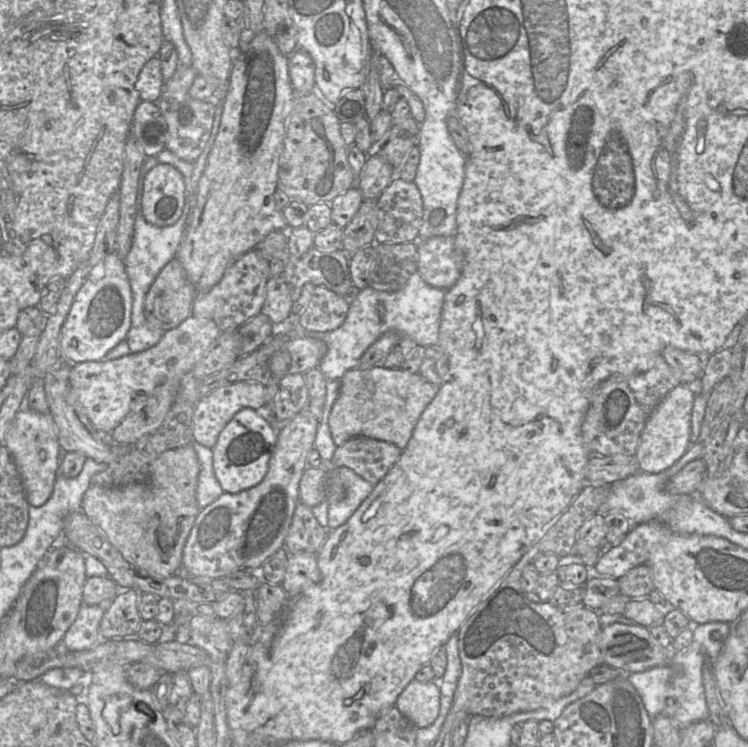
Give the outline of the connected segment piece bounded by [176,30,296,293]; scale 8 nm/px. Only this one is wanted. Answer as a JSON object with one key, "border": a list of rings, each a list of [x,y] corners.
{"border":[[[264,30],[257,33],[247,45],[233,51],[234,62],[219,132],[198,183],[197,202],[191,223],[187,228],[185,226],[185,235],[176,255],[197,293],[206,292],[215,286],[241,255],[255,249],[271,232],[288,232],[282,211],[275,202],[275,191],[278,188],[279,160],[287,123],[296,102],[296,92],[288,73],[289,57],[281,53]]]}

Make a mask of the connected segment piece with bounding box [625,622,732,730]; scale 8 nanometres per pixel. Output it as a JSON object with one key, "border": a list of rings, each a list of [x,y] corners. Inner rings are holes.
{"border":[[[725,622],[695,624],[692,626],[693,637],[690,645],[679,651],[669,651],[669,664],[625,675],[638,692],[651,720],[658,715],[669,717],[680,730],[695,722],[709,720],[710,713],[702,682],[702,664],[705,656],[711,659],[718,657],[723,648],[723,642],[731,632],[731,627],[732,624]],[[713,631],[720,632],[719,641],[711,638]]]}

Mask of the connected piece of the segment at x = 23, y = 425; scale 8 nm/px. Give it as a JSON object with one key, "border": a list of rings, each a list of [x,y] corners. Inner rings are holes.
{"border":[[[21,408],[6,433],[5,446],[17,465],[29,505],[44,505],[53,493],[60,464],[60,444],[51,415]]]}

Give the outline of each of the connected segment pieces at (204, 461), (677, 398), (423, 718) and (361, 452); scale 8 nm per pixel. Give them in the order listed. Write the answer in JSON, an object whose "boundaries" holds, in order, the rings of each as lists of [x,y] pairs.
{"boundaries":[[[[194,440],[191,444],[197,453],[200,463],[196,498],[199,508],[203,509],[218,499],[224,490],[214,472],[212,448],[208,448]]],[[[678,385],[670,390],[647,418],[634,454],[639,472],[656,474],[676,463],[690,447],[691,412],[695,393],[693,386]]],[[[412,680],[397,697],[395,706],[416,728],[430,726],[440,710],[438,681]]],[[[356,436],[336,448],[331,467],[348,467],[375,486],[398,461],[402,451],[390,442]]]]}

